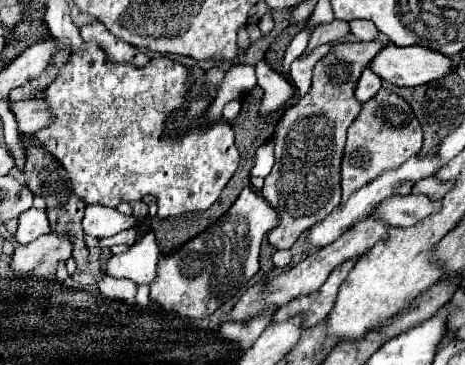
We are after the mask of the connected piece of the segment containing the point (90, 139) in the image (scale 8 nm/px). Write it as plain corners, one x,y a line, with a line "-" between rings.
84,42
70,54
56,80
44,90
44,100
54,116
52,124
34,134
20,136
22,148
28,148
30,144
46,148
46,152
50,152
64,166
72,180
74,194
86,204
100,202
102,206
116,208
120,202
154,196
160,218
208,210
236,172
240,152
234,144
234,132
226,120
218,120
210,126
198,122
190,130
166,134
172,112
182,110
194,82
196,80
190,70
178,60
170,60
166,56
150,58
144,68
136,68
134,64
110,62
106,52
96,42

